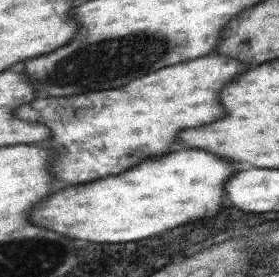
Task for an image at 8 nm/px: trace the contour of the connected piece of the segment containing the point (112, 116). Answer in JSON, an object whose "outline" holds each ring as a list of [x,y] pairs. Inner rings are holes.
{"outline":[[[204,56],[134,79],[124,85],[124,90],[120,86],[108,92],[76,94],[76,98],[36,98],[36,102],[20,106],[20,110],[16,110],[16,118],[52,126],[50,146],[56,150],[56,166],[52,166],[52,174],[56,174],[56,180],[62,182],[84,184],[110,174],[120,174],[149,159],[169,154],[174,146],[178,148],[178,144],[174,144],[178,132],[222,118],[218,92],[244,70],[246,66],[234,58]]]}

